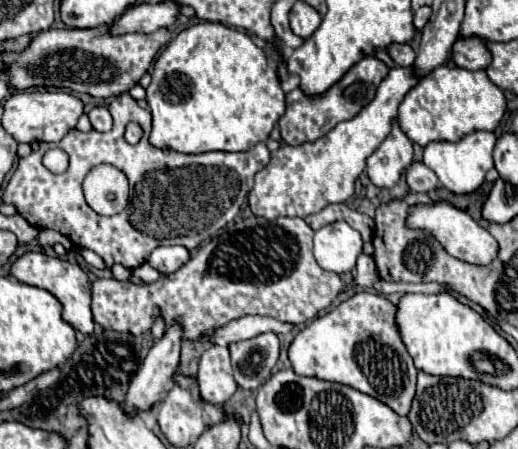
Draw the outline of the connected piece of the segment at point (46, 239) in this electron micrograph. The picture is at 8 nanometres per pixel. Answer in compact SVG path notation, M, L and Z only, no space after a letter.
M41 229L39 235L37 235L37 241L39 245L45 249L45 247L51 247L55 243L63 243L65 249L71 249L71 241L67 237L63 237L59 231L53 231L53 229Z

